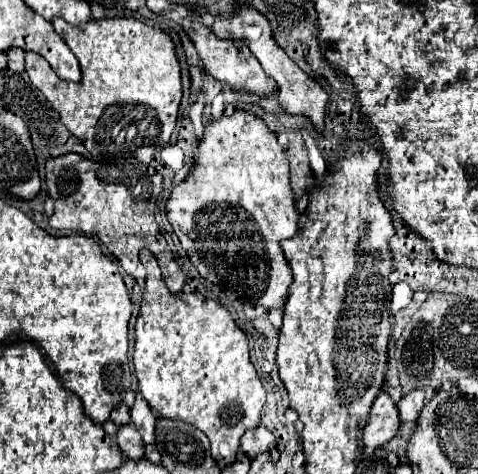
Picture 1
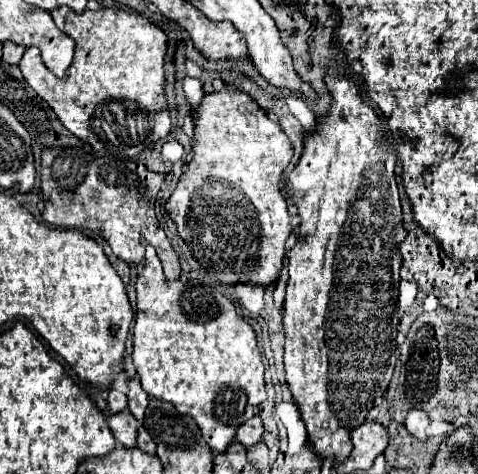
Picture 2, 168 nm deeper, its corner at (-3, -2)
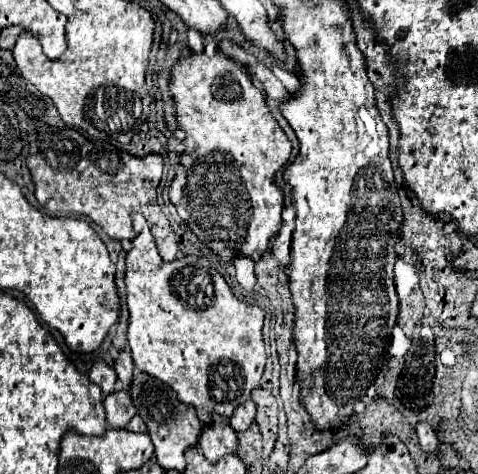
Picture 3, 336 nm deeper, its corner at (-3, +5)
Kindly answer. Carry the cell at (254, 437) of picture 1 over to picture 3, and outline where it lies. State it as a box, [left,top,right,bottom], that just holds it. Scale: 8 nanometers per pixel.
[231,400,255,432]

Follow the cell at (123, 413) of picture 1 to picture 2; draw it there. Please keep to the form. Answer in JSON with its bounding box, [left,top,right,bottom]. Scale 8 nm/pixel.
[107,389,127,413]

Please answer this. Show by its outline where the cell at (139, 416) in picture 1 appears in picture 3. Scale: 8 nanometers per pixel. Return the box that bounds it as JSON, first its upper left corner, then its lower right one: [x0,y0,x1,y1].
[115,348,133,390]

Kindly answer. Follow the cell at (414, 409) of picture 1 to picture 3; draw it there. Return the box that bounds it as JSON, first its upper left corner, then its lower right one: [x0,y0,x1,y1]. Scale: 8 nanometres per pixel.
[415,422,437,452]

